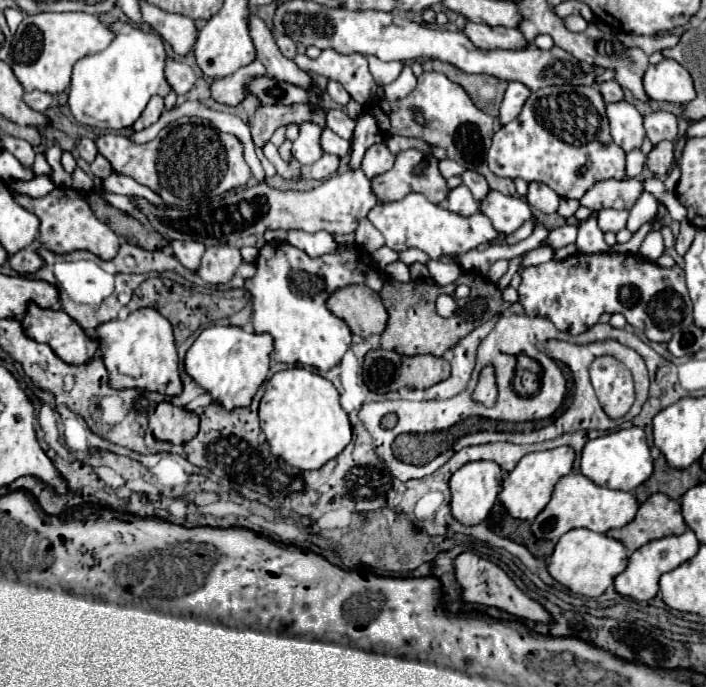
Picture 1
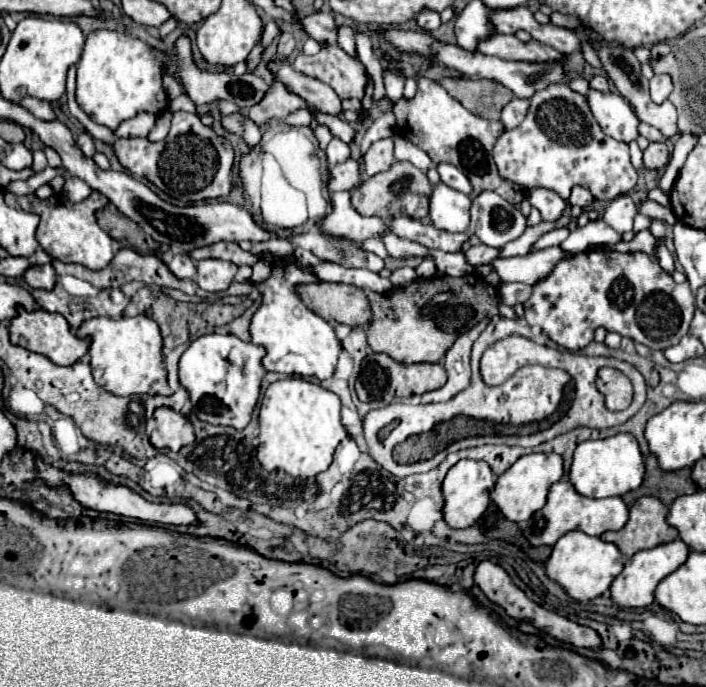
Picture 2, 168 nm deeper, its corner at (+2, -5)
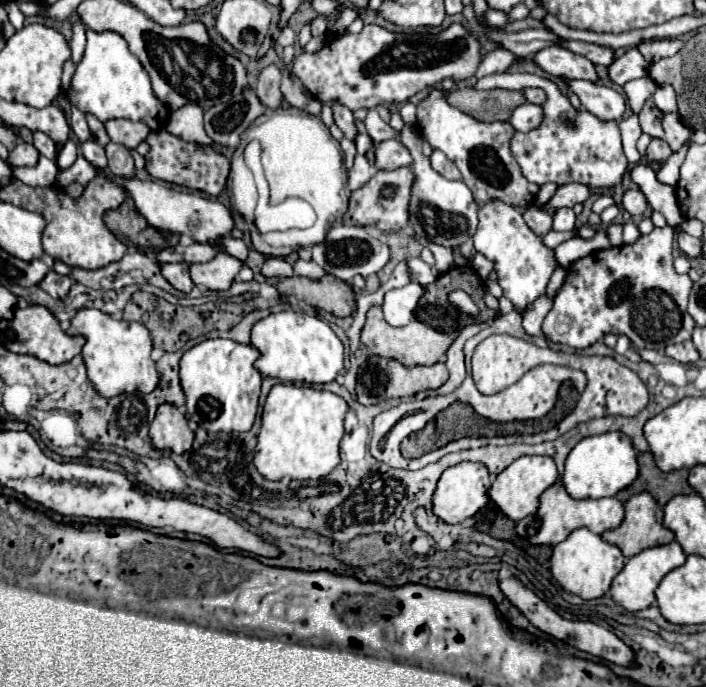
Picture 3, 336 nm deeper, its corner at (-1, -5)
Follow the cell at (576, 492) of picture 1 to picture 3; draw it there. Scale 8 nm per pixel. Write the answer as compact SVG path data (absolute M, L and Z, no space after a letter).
M558 480L556 484L552 484L548 490L542 492L540 496L540 506L536 510L536 514L530 514L526 518L522 518L516 528L518 534L524 536L530 544L544 544L544 546L556 546L558 542L562 542L572 530L576 528L588 528L594 534L602 534L610 528L620 526L624 518L624 504L616 498L598 498L598 500L574 500L566 488L562 486L562 482Z

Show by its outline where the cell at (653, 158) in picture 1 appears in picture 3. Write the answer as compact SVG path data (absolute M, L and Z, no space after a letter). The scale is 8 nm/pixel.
M652 138L650 142L650 154L646 154L646 160L648 162L666 162L672 154L672 148L668 146L666 140L660 140L660 138Z

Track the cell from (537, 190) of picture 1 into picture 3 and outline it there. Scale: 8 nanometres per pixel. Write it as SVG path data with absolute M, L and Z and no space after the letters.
M560 208L556 214L554 214L554 230L572 230L574 228L574 222L576 222L576 214L572 208Z

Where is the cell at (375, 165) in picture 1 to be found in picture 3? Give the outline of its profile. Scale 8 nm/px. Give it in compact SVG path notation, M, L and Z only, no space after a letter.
M398 140L380 142L376 148L376 164L378 170L394 170L400 166L412 166L412 156L408 148Z

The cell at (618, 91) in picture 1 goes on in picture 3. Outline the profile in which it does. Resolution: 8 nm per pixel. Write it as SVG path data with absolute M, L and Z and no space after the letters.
M630 48L626 50L612 66L610 66L610 78L624 86L630 80L636 78L644 78L648 74L648 62L644 60L644 56L640 54L638 48Z

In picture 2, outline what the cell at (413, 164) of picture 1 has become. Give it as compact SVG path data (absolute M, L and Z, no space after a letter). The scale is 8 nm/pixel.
M395 162L387 172L371 176L367 182L363 182L353 194L351 202L355 210L363 216L379 216L383 220L405 214L417 220L427 220L429 218L429 194L433 186L427 178L425 172L417 170L411 162Z

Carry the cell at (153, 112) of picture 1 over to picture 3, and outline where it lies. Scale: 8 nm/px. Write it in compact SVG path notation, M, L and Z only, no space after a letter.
M112 118L104 122L104 128L112 142L124 144L128 148L136 148L150 132L150 128L144 122L134 122L134 120L124 120L124 118Z

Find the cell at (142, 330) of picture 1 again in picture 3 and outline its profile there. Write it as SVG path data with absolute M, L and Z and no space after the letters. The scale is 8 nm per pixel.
M82 308L70 320L66 334L82 334L86 344L82 348L82 358L86 364L88 380L100 396L118 396L122 392L152 392L158 386L158 372L150 358L152 338L144 324L114 320L112 316L96 310Z

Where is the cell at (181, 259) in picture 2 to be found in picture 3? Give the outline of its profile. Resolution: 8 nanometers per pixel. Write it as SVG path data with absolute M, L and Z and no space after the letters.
M180 262L180 264L162 264L160 266L162 276L180 292L190 292L192 290L192 280L190 280L190 272L188 272L188 264Z

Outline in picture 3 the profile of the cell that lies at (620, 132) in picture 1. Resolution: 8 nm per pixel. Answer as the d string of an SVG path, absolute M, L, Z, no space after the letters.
M562 78L562 82L568 86L570 92L574 92L580 98L582 106L590 114L598 116L600 120L622 120L626 110L626 100L614 88L600 86L588 80Z

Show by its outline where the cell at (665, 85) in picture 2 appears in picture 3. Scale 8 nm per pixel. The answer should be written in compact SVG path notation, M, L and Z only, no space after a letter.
M658 86L658 90L654 92L654 100L656 100L656 106L662 110L662 112L676 112L676 94L674 94L674 88L672 86Z

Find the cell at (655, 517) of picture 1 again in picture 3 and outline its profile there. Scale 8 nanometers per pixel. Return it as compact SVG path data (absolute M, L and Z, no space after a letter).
M648 492L634 494L626 504L626 516L618 528L606 530L602 538L622 550L626 558L636 556L638 552L668 544L674 540L672 530L666 530L662 524L662 508Z

